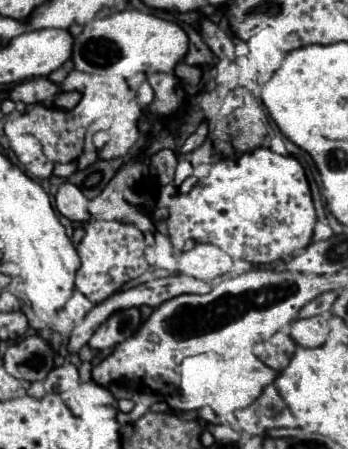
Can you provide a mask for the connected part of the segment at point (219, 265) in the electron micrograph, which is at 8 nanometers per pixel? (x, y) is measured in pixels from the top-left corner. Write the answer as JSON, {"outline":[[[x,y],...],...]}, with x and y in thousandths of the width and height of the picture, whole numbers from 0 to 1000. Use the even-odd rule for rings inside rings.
{"outline":[[[563,543],[552,557],[517,566],[517,584],[511,588],[517,588],[517,606],[523,610],[540,610],[540,615],[569,619],[569,624],[615,624],[615,619],[661,606],[667,592],[672,592],[672,579],[615,543]]]}

